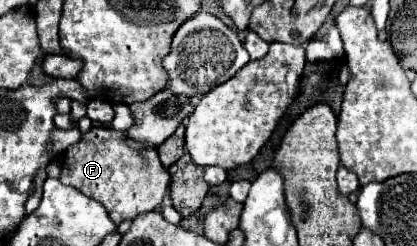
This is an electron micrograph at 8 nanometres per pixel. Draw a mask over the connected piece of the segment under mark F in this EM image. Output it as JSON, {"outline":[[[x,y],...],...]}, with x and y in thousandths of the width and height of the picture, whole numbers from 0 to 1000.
{"outline":[[[225,504],[216,537],[197,545],[192,577],[153,618],[144,740],[249,829],[269,902],[283,919],[293,894],[374,854],[398,789],[408,707],[388,675],[374,602],[307,561],[302,537]]]}

